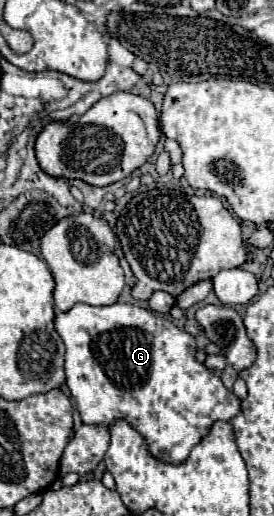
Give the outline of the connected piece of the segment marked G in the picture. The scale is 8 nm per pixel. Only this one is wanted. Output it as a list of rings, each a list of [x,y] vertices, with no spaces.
[[[119,302],[99,308],[75,304],[69,312],[57,312],[55,328],[67,346],[67,386],[77,402],[83,424],[111,426],[117,420],[127,420],[143,436],[149,454],[161,462],[183,464],[191,448],[207,436],[215,422],[231,420],[241,410],[239,398],[223,386],[221,378],[195,360],[195,338],[157,312]]]

